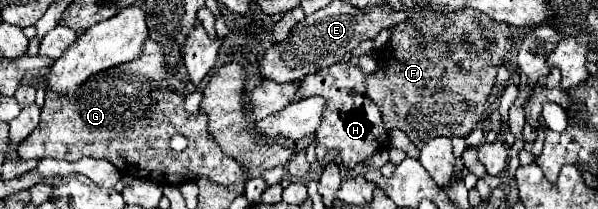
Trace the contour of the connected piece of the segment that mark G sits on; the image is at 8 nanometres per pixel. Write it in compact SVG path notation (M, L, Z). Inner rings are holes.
M148 39L144 43L144 53L138 59L96 73L74 93L62 95L48 89L40 125L18 145L18 155L22 159L106 159L124 175L162 185L184 185L188 181L210 179L216 185L228 187L246 181L248 169L242 163L232 161L232 157L226 157L210 137L206 113L188 113L184 109L188 83L190 77L182 55L178 53L178 45L174 45L170 57L166 57L166 49L162 49L158 41ZM174 57L178 57L178 77L170 81L170 89L158 89L162 77L166 77L166 65L170 65ZM176 133L188 139L188 147L180 153L170 149L170 139Z

